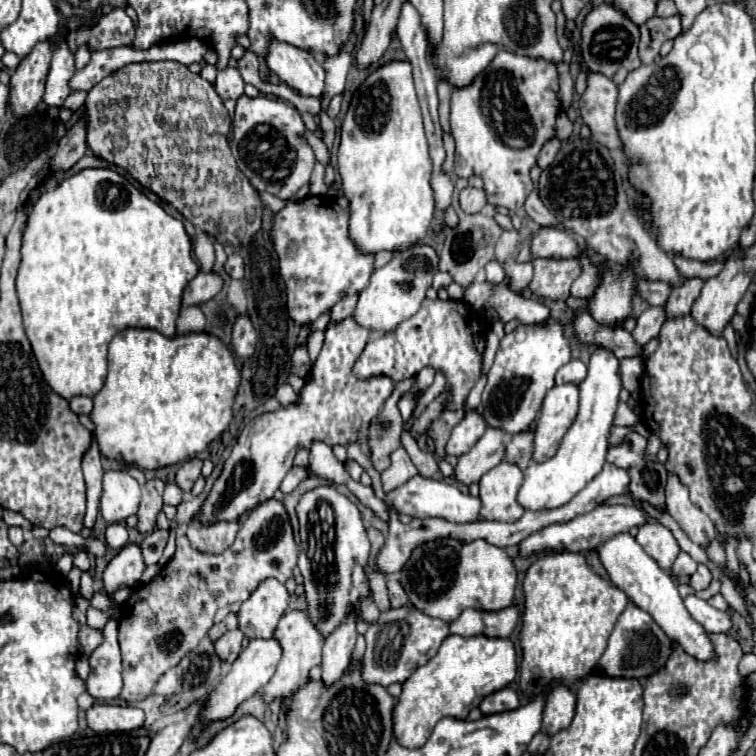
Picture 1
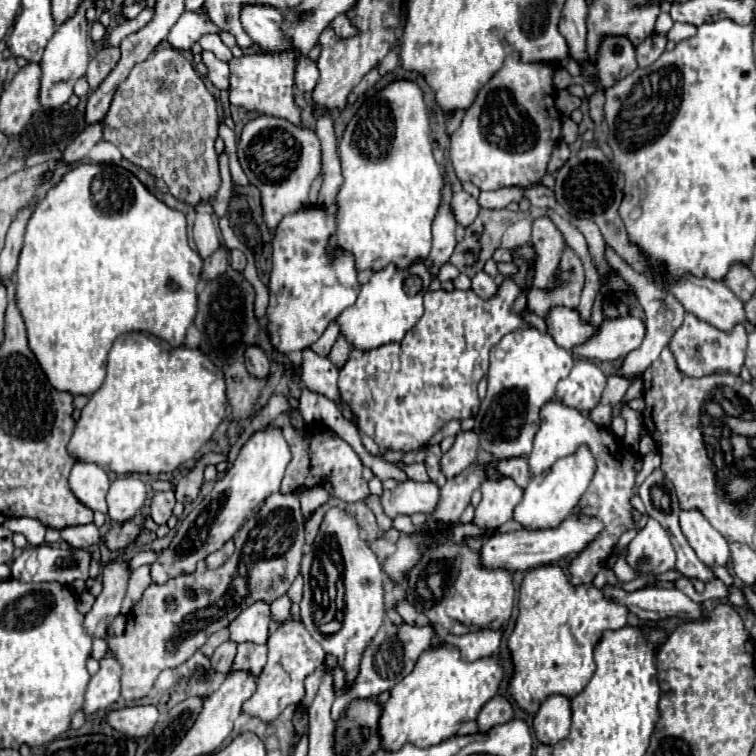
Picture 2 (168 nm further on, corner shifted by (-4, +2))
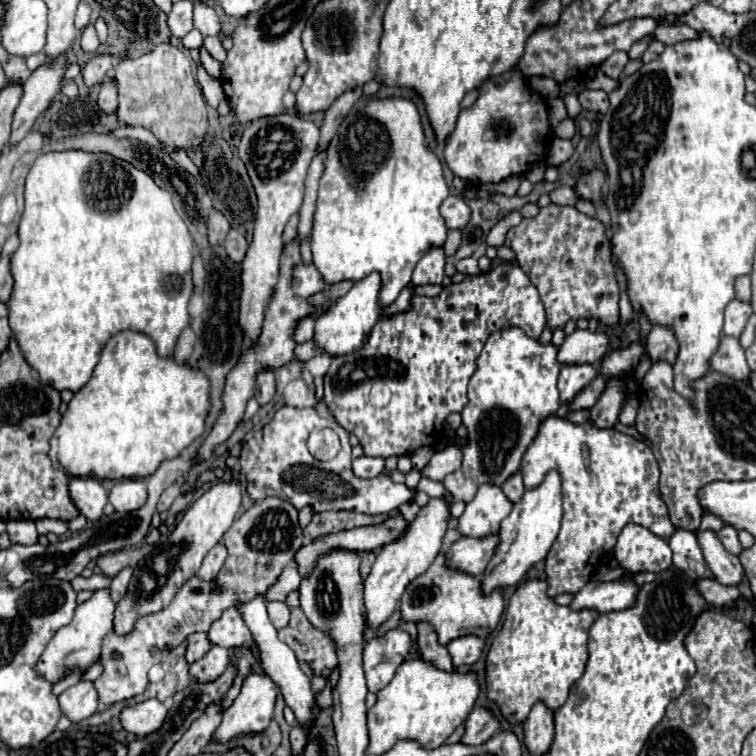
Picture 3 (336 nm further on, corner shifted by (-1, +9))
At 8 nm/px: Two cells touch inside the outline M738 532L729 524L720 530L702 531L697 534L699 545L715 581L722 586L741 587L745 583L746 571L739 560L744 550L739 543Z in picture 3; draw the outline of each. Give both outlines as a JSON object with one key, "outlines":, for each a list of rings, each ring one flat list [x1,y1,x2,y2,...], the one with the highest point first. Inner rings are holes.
{"outlines":[[[729,524,724,525,720,530,716,532,718,540,721,540,721,544,723,547,729,551,729,553,733,553,733,555,740,555,744,550,741,547,741,543,739,543,738,532,734,527,730,527]],[[702,531,697,534,697,539,704,554,705,563,709,566,715,581,722,586,741,587,741,581,745,583,746,571,739,556,729,553,723,547,716,531]]]}

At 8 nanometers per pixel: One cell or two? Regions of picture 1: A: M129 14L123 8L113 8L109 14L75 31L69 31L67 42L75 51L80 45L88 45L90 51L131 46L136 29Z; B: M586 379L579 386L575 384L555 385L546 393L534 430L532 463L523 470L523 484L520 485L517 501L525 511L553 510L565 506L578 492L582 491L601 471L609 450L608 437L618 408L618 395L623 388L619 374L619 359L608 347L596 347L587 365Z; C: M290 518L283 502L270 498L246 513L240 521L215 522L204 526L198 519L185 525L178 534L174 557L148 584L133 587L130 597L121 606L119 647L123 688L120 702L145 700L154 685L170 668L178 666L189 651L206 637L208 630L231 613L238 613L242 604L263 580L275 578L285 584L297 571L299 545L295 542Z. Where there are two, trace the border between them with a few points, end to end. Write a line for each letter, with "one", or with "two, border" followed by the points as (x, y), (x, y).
A: one
B: two, border (579, 386), (576, 415), (555, 453), (543, 461), (532, 461)
C: two, border (240, 521), (233, 541), (223, 552), (217, 554), (205, 553), (195, 549), (183, 532)

